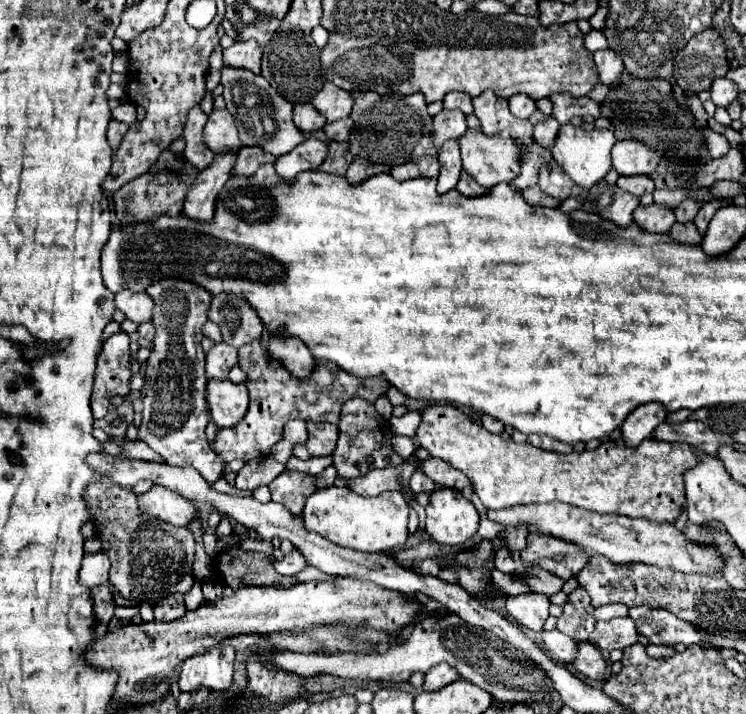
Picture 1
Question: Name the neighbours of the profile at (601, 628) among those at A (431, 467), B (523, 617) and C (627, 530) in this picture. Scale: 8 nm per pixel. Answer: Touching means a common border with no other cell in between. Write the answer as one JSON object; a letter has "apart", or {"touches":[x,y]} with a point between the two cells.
{"A":"apart","B":"apart","C":"apart"}

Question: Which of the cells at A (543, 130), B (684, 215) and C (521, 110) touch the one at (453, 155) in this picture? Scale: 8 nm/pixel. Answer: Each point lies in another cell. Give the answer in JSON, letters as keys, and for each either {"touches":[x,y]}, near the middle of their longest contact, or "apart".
{"A":"apart","B":"apart","C":"apart"}

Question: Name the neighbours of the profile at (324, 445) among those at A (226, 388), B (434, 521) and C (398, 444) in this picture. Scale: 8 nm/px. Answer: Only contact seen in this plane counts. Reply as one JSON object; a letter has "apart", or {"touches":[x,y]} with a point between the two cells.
{"A":"apart","B":"apart","C":"apart"}

